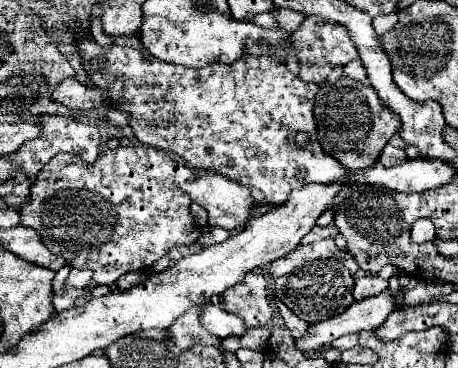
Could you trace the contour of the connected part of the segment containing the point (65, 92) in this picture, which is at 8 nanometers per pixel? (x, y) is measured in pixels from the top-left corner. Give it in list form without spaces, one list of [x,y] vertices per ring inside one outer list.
[[[66,78],[58,84],[58,88],[52,92],[52,100],[60,102],[68,108],[76,110],[92,110],[100,106],[100,98],[104,96],[102,90],[94,86],[84,86],[76,78]]]

